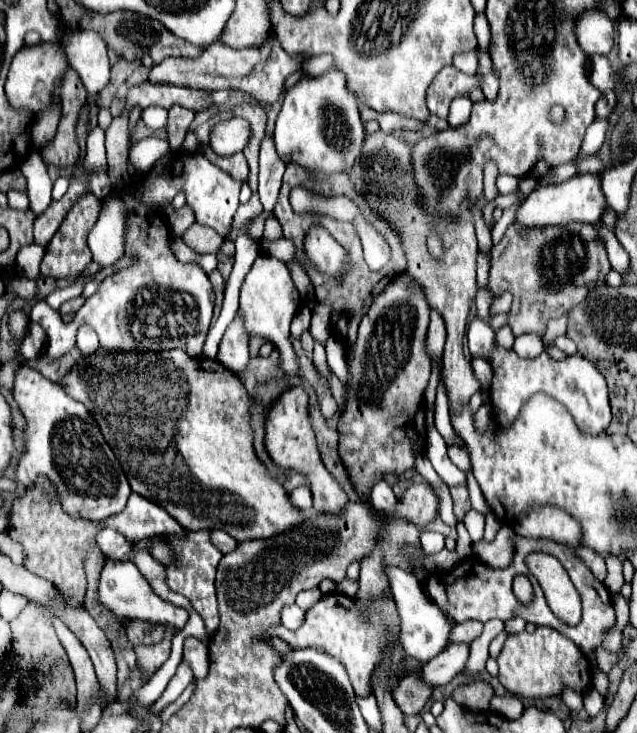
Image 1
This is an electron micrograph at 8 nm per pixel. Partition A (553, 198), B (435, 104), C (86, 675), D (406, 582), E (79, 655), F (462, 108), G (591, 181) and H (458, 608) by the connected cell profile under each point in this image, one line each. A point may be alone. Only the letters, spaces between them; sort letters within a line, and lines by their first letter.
A G
B
C E
D
F
H

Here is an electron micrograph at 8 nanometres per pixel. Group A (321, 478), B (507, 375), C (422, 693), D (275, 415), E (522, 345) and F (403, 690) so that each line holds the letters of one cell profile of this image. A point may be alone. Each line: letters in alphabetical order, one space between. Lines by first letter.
A D
B
C F
E

